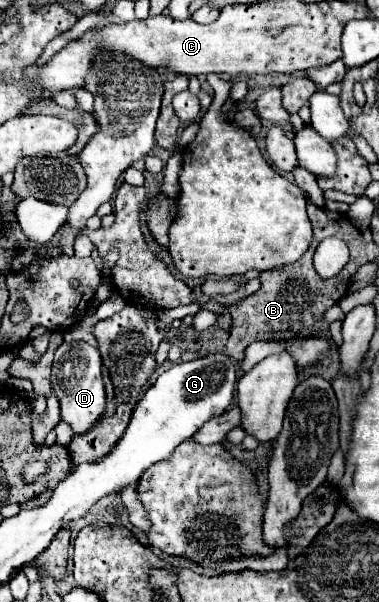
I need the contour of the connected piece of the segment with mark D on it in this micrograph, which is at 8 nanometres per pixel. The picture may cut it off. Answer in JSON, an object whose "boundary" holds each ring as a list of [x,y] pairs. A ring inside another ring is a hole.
{"boundary":[[[85,341],[63,343],[55,351],[51,387],[57,391],[61,403],[61,419],[73,427],[73,433],[89,431],[105,411],[105,387],[101,381],[99,349]]]}

